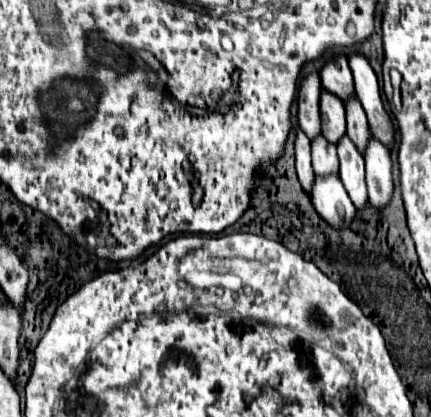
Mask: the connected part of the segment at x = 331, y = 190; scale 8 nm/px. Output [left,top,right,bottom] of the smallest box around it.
[312,176,356,228]

